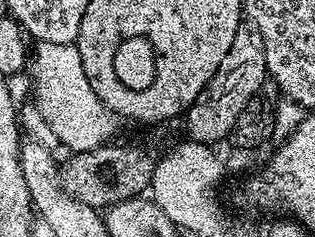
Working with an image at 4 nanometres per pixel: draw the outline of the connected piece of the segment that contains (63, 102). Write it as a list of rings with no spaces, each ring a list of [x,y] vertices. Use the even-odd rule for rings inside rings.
[[[37,41],[30,54],[28,72],[33,77],[34,100],[39,116],[53,136],[71,153],[85,153],[107,145],[120,123],[119,117],[92,89],[76,44]]]

